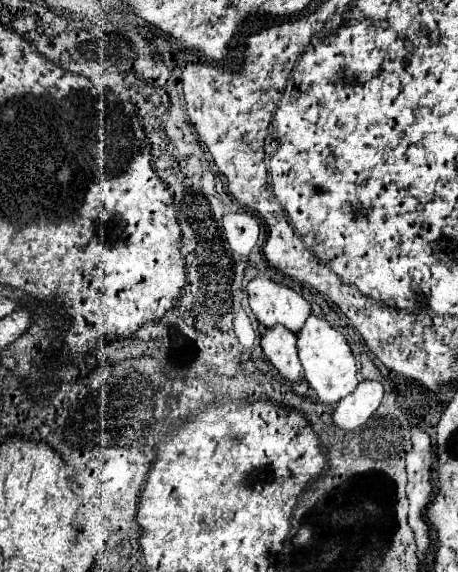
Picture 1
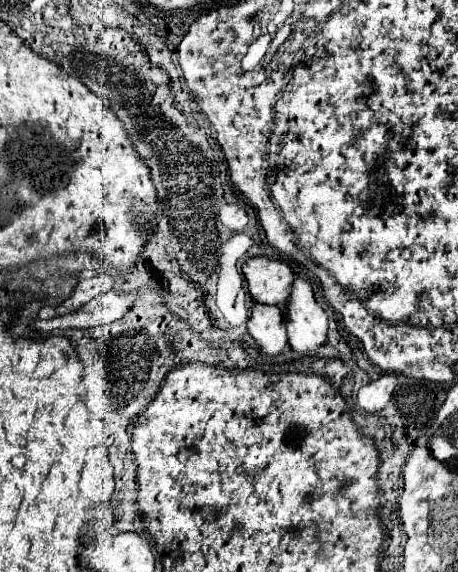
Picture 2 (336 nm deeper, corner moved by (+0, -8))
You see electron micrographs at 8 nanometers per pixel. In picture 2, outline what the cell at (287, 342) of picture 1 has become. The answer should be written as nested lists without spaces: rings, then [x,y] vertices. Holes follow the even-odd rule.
[[[254,304],[248,320],[248,332],[256,340],[258,348],[268,356],[278,356],[288,348],[284,316],[276,306]]]

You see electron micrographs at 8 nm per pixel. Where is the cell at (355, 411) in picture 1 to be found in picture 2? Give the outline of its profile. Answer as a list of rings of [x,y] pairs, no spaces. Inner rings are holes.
[[[384,374],[378,380],[362,386],[356,396],[356,404],[360,410],[374,414],[384,410],[388,400],[392,398],[392,392],[396,388],[396,376],[394,374]]]

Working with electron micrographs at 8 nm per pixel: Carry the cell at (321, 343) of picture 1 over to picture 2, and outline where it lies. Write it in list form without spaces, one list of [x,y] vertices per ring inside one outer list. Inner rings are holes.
[[[296,278],[286,306],[286,330],[290,348],[298,354],[316,354],[326,342],[328,316],[318,306],[312,286],[304,278]]]

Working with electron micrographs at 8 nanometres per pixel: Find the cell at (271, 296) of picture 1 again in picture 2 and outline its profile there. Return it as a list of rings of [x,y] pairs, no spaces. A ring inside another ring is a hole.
[[[248,258],[242,266],[250,294],[260,304],[284,308],[288,304],[294,272],[286,262],[268,258]]]

